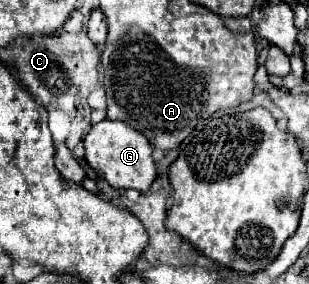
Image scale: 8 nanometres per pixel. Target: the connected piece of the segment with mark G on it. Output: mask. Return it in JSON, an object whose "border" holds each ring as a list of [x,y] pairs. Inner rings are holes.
{"border":[[[103,120],[99,124],[93,124],[83,144],[85,144],[87,164],[113,188],[121,188],[121,190],[135,188],[145,194],[157,178],[157,166],[153,160],[153,144],[141,132],[137,132],[125,122]]]}

